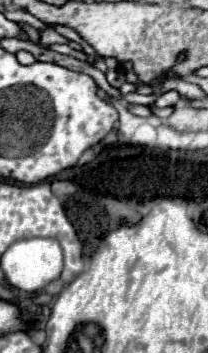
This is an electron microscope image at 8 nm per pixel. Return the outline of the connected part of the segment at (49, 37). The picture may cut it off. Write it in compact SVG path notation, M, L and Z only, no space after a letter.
M45 29L43 33L41 33L41 41L39 41L43 47L47 47L47 45L53 45L53 43L67 43L67 45L71 45L73 49L77 49L77 43L73 43L73 41L69 41L69 39L65 39L63 35L59 35L57 31L53 31L53 29Z

